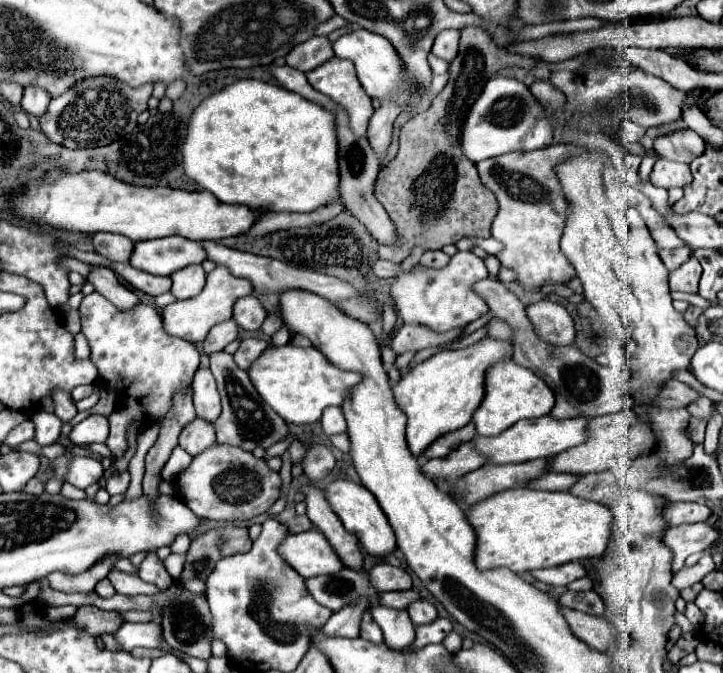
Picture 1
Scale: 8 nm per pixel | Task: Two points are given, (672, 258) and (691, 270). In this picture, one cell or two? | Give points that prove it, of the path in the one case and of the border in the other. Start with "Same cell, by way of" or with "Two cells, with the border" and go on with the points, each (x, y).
Two cells, with the border (670, 271), (676, 270), (681, 264), (684, 264), (692, 257)

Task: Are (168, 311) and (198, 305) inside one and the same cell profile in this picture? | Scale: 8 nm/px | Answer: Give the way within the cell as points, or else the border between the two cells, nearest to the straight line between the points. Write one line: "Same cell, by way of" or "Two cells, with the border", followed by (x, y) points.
Same cell, by way of (183, 311)

